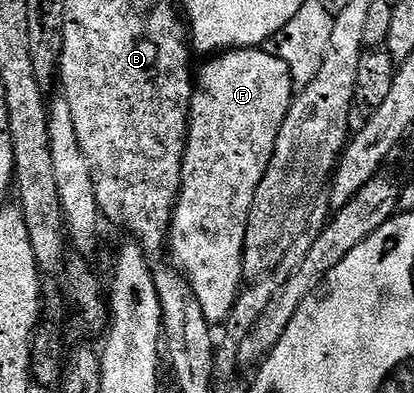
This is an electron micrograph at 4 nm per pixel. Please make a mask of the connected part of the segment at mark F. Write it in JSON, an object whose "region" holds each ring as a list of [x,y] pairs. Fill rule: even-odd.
{"region":[[[239,47],[229,51],[219,52],[211,56],[210,61],[202,69],[202,78],[199,76],[196,81],[194,98],[190,101],[190,123],[188,126],[188,136],[186,138],[186,155],[182,162],[182,191],[178,199],[178,204],[174,211],[172,222],[172,236],[168,241],[168,249],[174,252],[176,260],[182,264],[181,272],[187,281],[190,282],[190,290],[196,295],[200,307],[204,311],[207,321],[217,323],[225,322],[234,309],[234,304],[238,294],[244,285],[244,274],[242,272],[242,252],[246,250],[246,228],[250,218],[250,208],[256,195],[256,187],[260,187],[260,179],[268,171],[268,163],[274,154],[276,139],[280,135],[280,127],[290,110],[290,102],[296,96],[296,86],[288,71],[288,63],[284,63],[272,51],[267,51],[262,47]]]}

